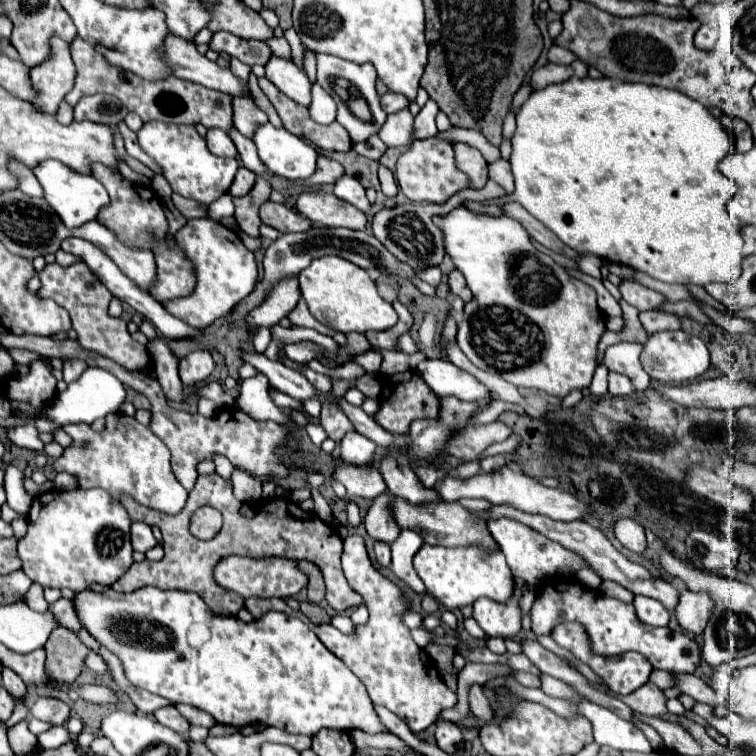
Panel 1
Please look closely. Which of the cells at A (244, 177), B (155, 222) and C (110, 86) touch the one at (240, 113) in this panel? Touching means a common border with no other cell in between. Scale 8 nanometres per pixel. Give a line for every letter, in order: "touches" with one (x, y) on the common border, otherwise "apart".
A: apart
B: apart
C: touches (232, 112)

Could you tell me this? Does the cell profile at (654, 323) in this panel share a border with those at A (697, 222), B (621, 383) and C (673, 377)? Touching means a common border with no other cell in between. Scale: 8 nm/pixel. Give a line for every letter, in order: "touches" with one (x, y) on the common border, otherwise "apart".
A: apart
B: apart
C: touches (664, 330)

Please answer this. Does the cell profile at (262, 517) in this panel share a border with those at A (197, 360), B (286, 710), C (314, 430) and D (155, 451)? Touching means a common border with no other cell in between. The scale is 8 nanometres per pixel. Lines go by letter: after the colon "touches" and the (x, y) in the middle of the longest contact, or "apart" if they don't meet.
A: apart
B: touches (176, 590)
C: apart
D: touches (153, 508)

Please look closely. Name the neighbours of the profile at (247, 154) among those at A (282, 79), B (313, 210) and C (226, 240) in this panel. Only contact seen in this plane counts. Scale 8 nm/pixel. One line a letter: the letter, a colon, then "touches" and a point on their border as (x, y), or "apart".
A: apart
B: apart
C: apart

